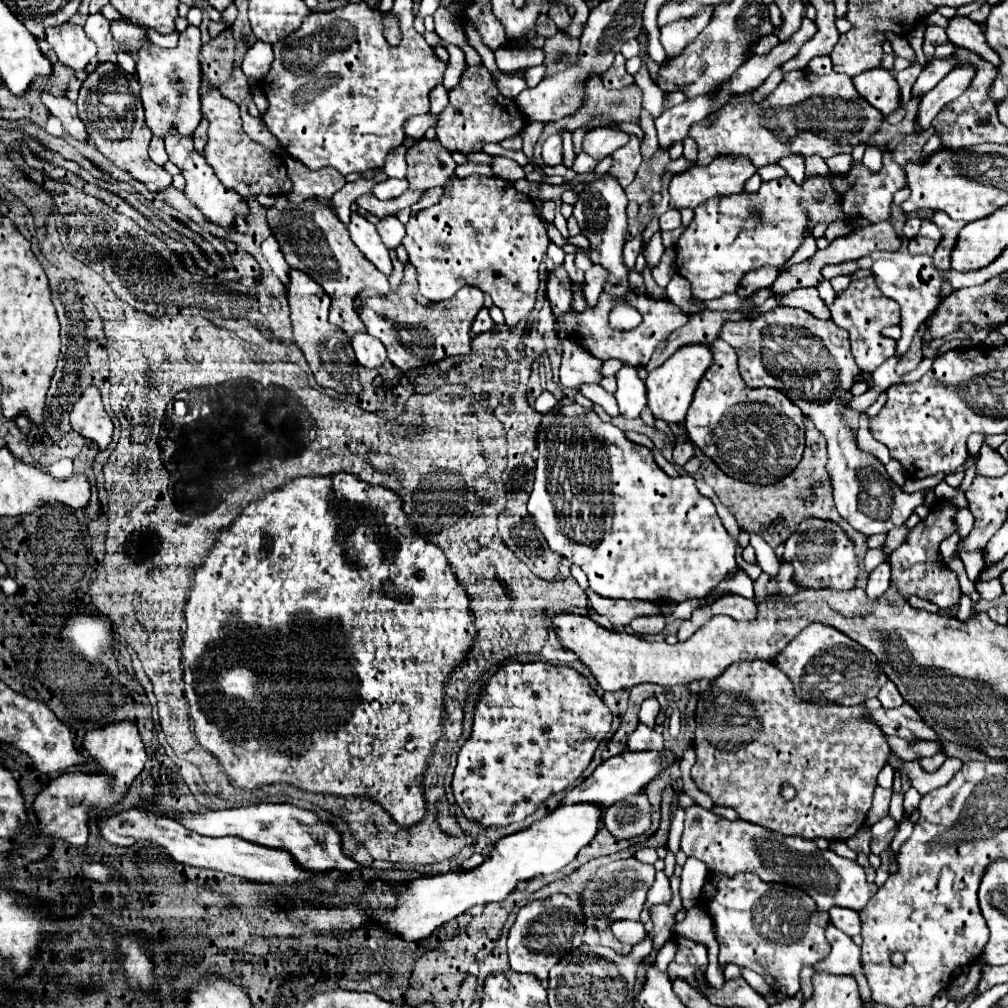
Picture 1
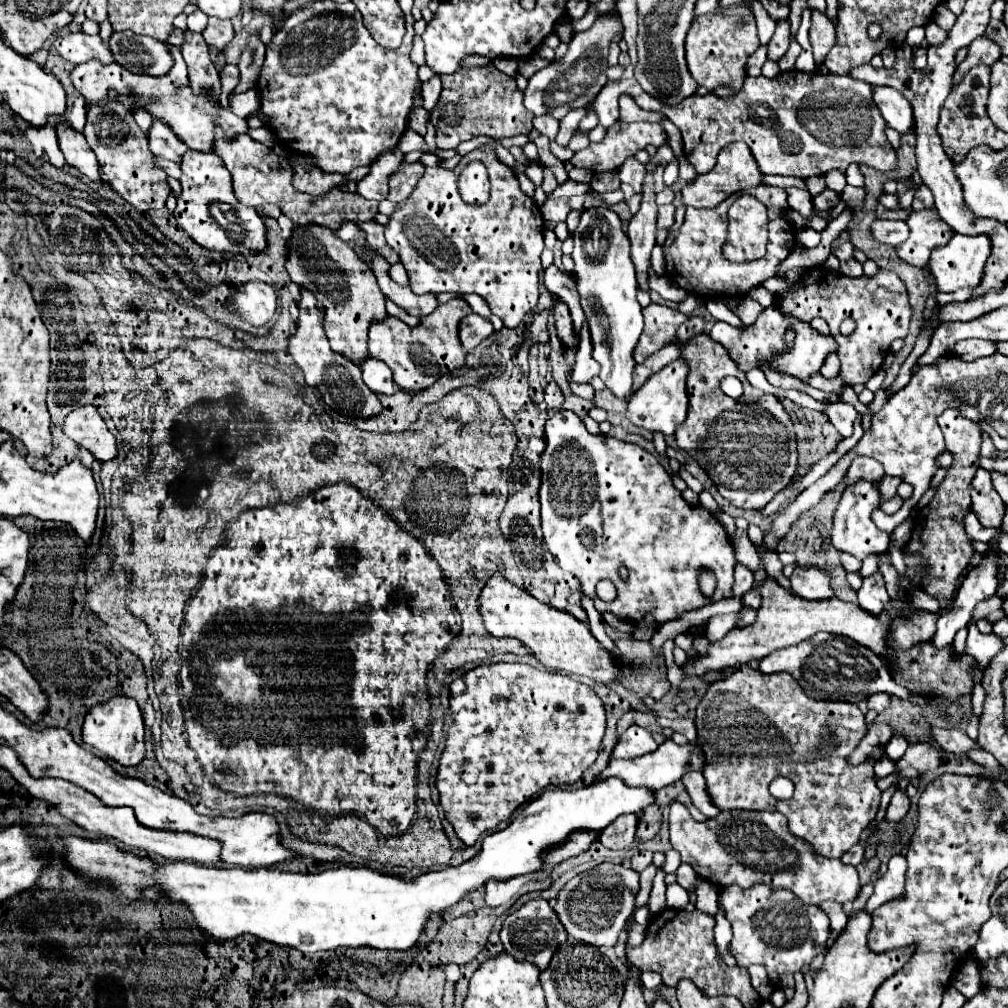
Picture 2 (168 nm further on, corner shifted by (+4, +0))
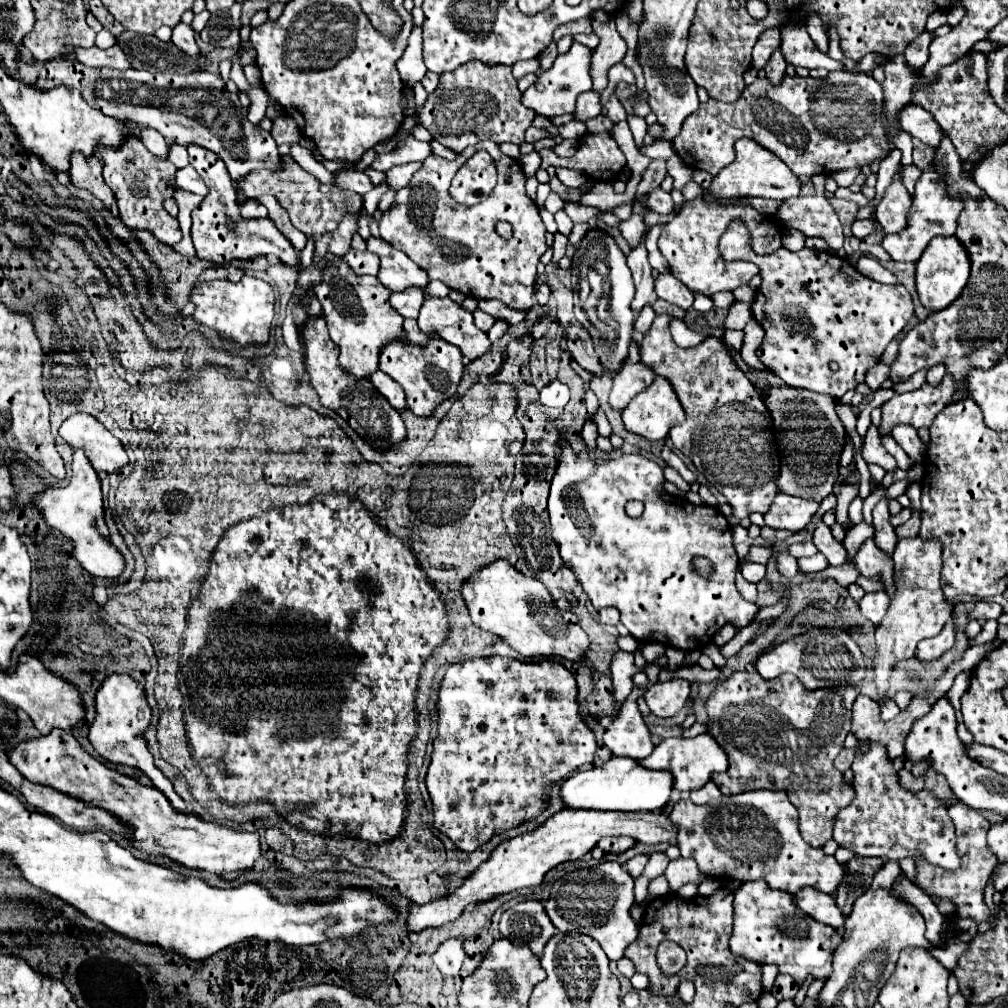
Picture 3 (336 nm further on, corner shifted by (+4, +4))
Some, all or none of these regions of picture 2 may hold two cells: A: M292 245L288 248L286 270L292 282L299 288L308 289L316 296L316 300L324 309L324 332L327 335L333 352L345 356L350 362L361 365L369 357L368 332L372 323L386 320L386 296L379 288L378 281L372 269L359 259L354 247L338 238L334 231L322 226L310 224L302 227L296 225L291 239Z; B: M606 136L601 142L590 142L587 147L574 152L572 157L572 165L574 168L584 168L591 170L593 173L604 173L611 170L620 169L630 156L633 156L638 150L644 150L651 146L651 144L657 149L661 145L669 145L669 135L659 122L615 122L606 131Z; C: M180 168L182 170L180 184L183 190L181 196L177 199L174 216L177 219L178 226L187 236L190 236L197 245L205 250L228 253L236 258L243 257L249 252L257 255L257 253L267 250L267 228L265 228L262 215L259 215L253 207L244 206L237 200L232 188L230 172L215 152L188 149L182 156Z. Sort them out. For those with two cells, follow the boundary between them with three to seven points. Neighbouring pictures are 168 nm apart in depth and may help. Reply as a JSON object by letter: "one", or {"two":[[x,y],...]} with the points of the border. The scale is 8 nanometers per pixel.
{"A":"one","B":"one","C":"one"}

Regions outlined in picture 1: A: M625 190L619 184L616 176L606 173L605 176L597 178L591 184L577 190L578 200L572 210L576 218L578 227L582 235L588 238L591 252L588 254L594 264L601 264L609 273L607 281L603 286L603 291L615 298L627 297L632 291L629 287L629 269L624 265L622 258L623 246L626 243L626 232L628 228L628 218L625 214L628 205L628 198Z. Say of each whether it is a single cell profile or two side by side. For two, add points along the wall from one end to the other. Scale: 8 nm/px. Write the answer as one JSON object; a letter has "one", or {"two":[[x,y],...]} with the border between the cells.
{"A":"one"}

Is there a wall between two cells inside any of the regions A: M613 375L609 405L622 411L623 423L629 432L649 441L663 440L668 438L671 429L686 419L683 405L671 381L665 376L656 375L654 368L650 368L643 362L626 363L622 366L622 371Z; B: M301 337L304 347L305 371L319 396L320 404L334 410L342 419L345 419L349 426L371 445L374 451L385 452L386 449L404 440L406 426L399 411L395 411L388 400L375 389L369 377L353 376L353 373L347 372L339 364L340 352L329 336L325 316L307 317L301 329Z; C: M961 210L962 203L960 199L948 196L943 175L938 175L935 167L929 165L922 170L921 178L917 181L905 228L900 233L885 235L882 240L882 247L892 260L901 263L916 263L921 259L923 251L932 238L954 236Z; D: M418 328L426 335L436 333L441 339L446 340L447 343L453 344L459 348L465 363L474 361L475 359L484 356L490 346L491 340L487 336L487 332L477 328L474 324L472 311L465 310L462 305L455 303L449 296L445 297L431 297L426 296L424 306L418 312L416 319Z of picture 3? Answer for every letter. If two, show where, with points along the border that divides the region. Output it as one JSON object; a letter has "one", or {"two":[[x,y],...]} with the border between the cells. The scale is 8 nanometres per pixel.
{"A":{"two":[[656,375],[643,390],[639,391],[628,402],[622,411]]},"B":"one","C":"one","D":"one"}

